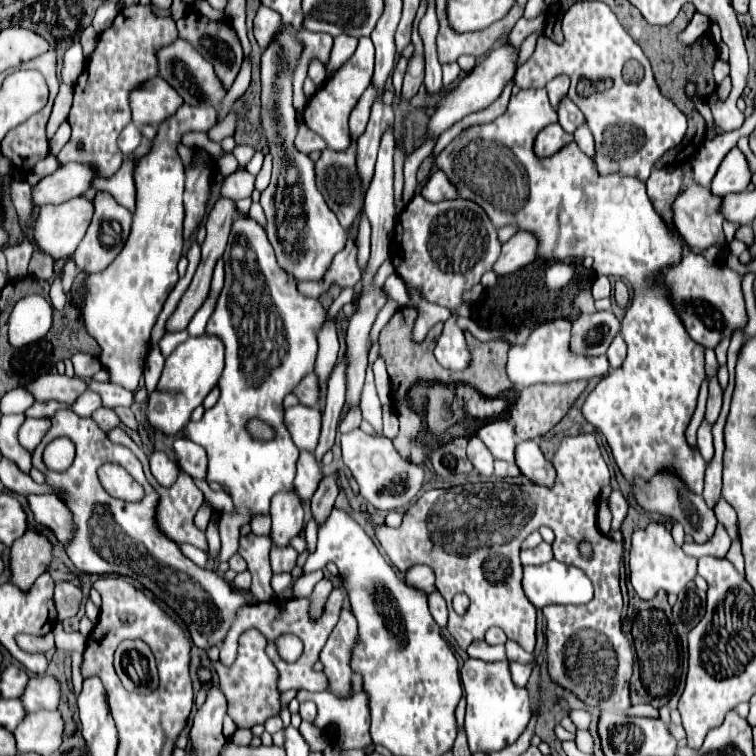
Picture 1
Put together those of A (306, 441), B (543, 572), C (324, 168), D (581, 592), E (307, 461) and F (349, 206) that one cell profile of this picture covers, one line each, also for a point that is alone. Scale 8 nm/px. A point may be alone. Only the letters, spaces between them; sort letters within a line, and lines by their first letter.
A
B D
C F
E

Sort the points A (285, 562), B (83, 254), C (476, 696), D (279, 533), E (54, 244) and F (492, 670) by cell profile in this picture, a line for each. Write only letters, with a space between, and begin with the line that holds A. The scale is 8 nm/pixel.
A
B
C F
D
E

